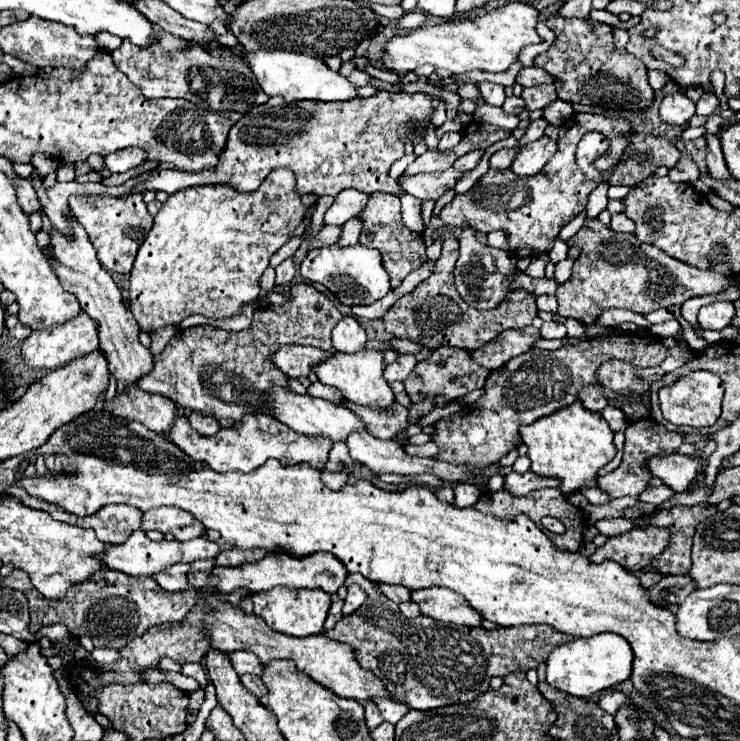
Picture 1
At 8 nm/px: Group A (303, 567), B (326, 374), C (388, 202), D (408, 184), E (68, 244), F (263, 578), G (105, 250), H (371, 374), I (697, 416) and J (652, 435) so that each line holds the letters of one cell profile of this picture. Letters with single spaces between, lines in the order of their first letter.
A F
B H
C
D
E
G
I
J

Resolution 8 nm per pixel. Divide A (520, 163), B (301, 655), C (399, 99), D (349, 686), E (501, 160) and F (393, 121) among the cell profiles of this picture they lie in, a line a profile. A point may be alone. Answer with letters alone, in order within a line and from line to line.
A
B D
C F
E

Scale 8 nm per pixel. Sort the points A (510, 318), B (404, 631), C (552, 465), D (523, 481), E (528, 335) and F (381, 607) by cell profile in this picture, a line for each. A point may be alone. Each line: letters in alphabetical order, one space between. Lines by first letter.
A
B F
C
D
E

